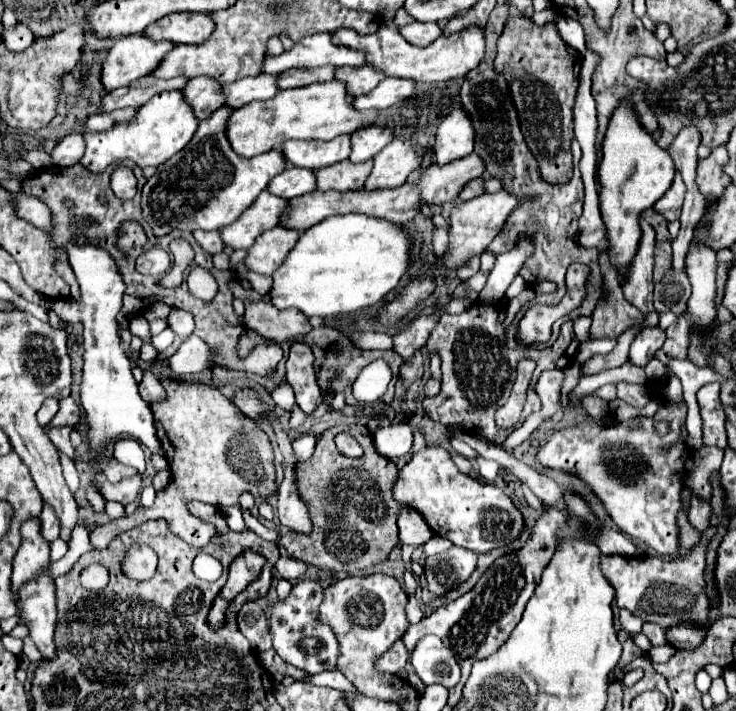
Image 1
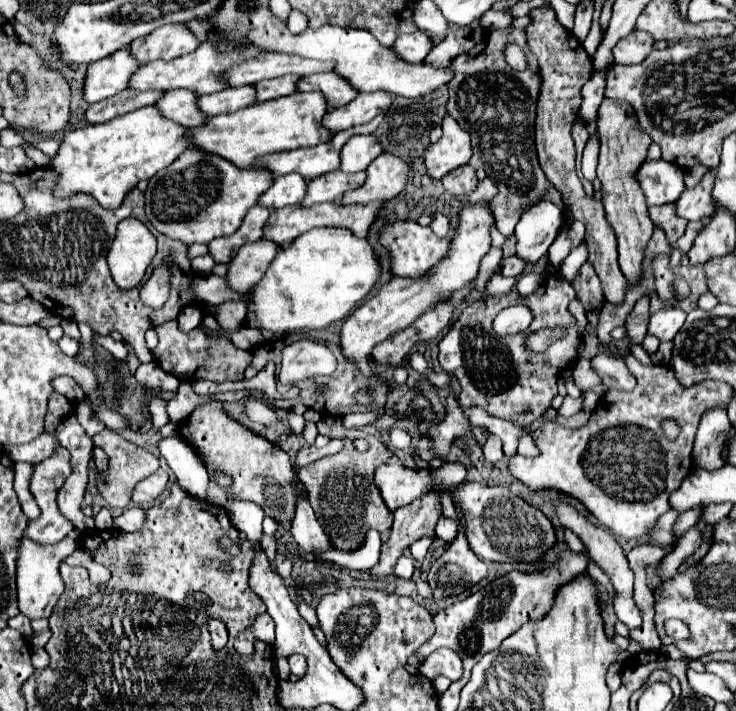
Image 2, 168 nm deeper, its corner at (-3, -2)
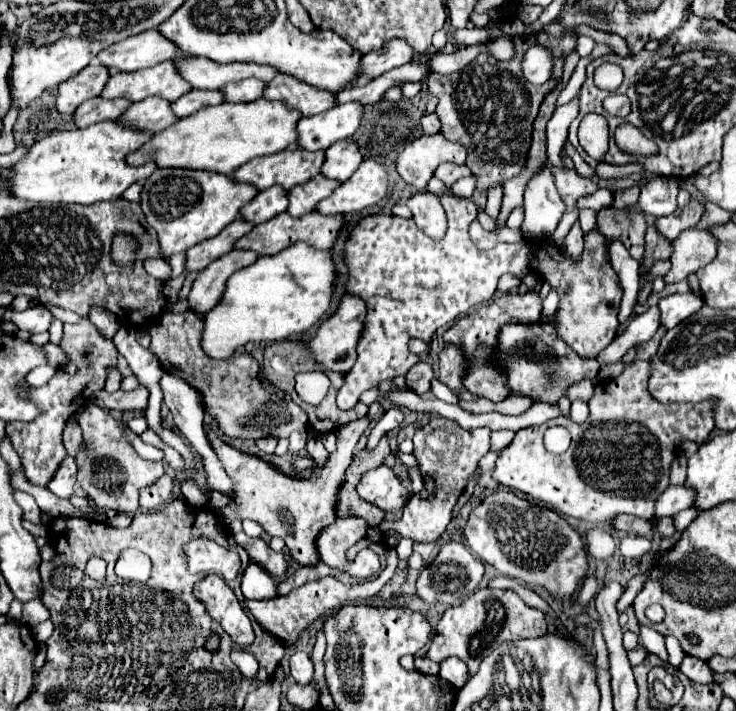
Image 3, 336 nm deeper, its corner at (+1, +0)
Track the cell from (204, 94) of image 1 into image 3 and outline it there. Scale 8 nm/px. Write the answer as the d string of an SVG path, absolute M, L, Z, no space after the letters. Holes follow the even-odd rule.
M152 96L142 102L134 102L132 108L128 108L120 116L120 124L128 128L136 128L142 132L160 132L176 122L176 114L172 112L172 102L160 100L160 96Z

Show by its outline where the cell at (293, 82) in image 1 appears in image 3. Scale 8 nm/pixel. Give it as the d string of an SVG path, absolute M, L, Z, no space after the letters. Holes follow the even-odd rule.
M248 78L248 80L240 80L240 84L226 84L222 90L228 102L254 102L262 98L260 92L264 92L264 82L256 78Z

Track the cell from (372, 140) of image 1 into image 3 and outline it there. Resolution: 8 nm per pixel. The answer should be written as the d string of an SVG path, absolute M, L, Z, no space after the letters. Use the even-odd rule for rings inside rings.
M340 140L326 150L326 160L322 166L322 174L336 180L348 180L362 162L360 148L354 140Z

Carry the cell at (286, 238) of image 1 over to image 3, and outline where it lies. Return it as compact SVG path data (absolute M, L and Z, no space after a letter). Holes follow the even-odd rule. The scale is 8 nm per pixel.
M232 250L232 252L224 254L224 256L220 256L218 260L214 260L212 264L208 264L198 274L198 278L192 284L192 290L188 294L190 308L198 316L204 316L212 306L216 306L220 302L220 296L224 294L224 288L226 288L228 278L236 270L254 264L256 260L258 260L258 254L256 252Z

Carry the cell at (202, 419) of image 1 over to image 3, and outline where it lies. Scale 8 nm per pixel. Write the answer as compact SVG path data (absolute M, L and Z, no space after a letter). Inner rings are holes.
M360 418L352 424L346 424L344 428L338 430L338 440L336 440L336 450L328 456L326 464L322 466L314 466L310 478L300 478L300 476L288 476L282 470L278 470L276 466L264 462L258 456L246 454L236 450L234 446L222 442L216 432L206 426L206 434L208 440L214 448L214 452L220 456L224 468L228 470L228 474L234 480L236 486L236 500L232 502L232 520L256 520L264 526L264 530L270 536L280 536L286 542L286 548L290 550L292 558L300 564L314 564L318 562L318 554L316 554L316 546L314 546L314 538L318 536L318 532L332 524L336 520L334 514L334 506L336 506L336 492L340 488L340 484L344 482L344 470L350 466L352 456L354 456L354 448L360 440L360 436L364 434L364 430L368 428L368 420Z

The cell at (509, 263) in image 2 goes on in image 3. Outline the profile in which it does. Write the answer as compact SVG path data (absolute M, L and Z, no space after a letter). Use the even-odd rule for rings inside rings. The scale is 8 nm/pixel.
M448 192L440 196L440 202L448 216L448 230L438 242L418 230L414 220L384 214L362 218L346 242L346 262L350 270L348 292L366 302L368 318L358 346L358 360L346 374L344 386L338 390L336 404L342 410L352 408L364 390L378 386L382 380L406 376L420 360L408 350L412 338L430 340L440 326L446 326L470 308L488 302L494 296L502 274L510 272L520 278L530 274L530 246L498 244L496 248L482 252L474 248L468 236L468 226L476 216L474 202Z

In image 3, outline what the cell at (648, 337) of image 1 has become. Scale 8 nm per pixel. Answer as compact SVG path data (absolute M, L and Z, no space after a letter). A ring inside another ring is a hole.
M672 294L660 298L658 300L660 324L670 330L688 316L692 316L692 312L696 312L698 308L702 308L702 298L698 298L696 294Z

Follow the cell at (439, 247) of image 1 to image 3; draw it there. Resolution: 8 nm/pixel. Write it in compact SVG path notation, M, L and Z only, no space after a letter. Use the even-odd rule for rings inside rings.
M414 194L408 200L408 208L414 214L414 222L420 230L424 230L430 238L440 240L446 232L446 214L444 208L434 194Z

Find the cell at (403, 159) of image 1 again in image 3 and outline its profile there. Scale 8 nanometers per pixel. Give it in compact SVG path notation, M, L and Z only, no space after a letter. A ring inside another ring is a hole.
M364 160L358 170L332 196L322 200L316 210L320 214L350 214L378 204L388 192L388 174L376 160Z

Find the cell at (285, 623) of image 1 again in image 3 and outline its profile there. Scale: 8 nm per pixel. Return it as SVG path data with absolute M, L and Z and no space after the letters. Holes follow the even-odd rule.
M294 652L290 656L290 674L296 682L308 684L312 680L312 672L314 672L314 666L306 652Z

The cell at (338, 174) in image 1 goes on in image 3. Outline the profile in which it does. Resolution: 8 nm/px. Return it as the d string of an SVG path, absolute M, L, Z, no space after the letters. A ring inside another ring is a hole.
M324 174L308 180L308 184L300 184L296 188L290 188L288 198L290 206L288 212L292 216L304 216L308 212L316 210L316 204L324 198L328 198L342 182L340 180L328 180Z

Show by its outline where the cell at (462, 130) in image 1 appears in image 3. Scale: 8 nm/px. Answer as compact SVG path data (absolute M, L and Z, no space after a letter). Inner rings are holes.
M440 132L434 136L420 136L408 144L396 162L398 174L414 188L426 188L434 170L442 162L464 164L466 148L462 144L446 140Z

